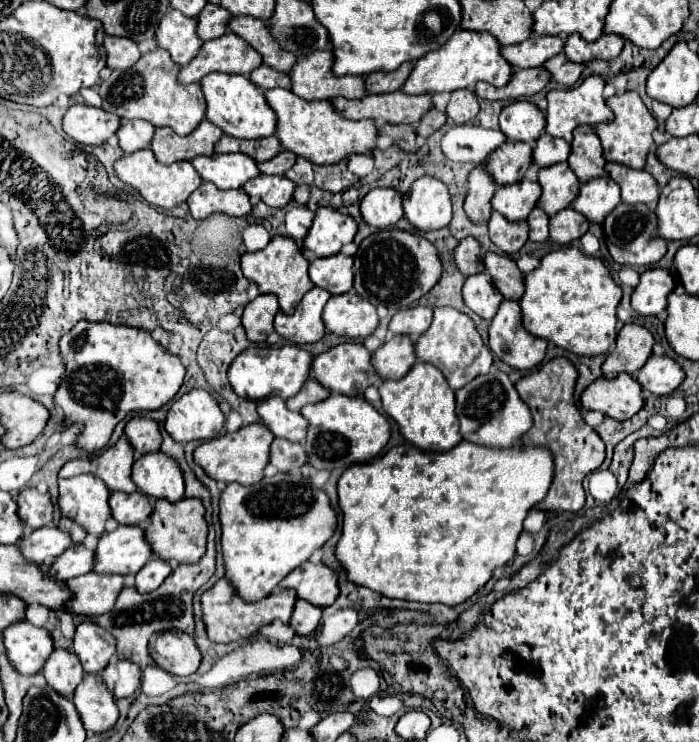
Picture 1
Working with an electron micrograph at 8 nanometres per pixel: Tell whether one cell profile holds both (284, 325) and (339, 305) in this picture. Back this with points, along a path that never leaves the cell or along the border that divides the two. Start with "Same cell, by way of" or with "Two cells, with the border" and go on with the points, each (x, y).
Two cells, with the border (326, 332), (326, 327), (322, 318), (322, 314), (331, 296)

